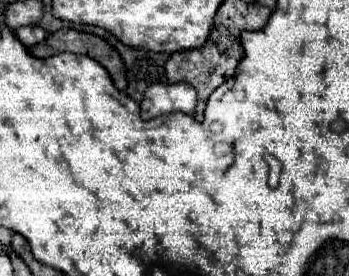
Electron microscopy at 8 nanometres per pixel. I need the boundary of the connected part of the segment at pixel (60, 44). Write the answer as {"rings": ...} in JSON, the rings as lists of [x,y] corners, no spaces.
{"rings":[[[62,28],[54,34],[46,36],[46,40],[42,44],[28,48],[28,52],[36,58],[50,58],[50,56],[56,56],[62,52],[90,56],[92,60],[100,62],[106,68],[106,72],[110,74],[110,78],[114,80],[114,86],[118,90],[122,90],[122,92],[126,90],[126,70],[124,70],[122,58],[108,42],[104,42],[98,36],[78,32],[72,28]]]}

